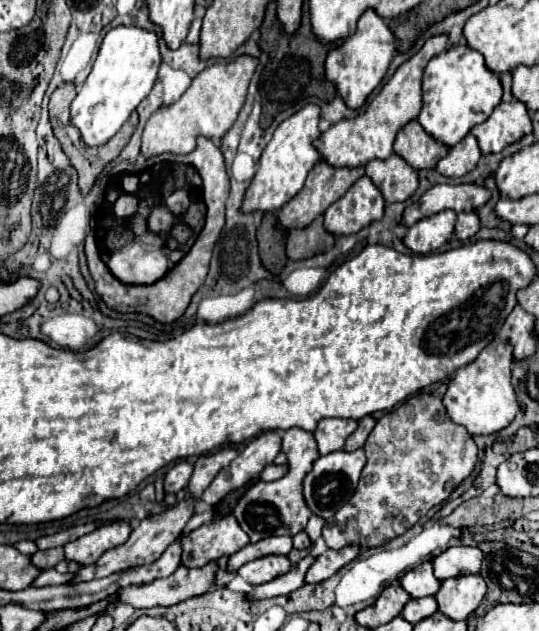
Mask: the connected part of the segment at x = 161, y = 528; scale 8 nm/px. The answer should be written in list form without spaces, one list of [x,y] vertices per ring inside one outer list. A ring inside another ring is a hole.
[[[189,498],[189,500],[183,500],[179,504],[175,504],[175,508],[159,514],[159,516],[151,516],[151,518],[145,518],[141,520],[139,524],[135,524],[129,540],[123,544],[123,546],[117,546],[115,550],[107,550],[107,554],[103,554],[99,558],[99,562],[91,564],[91,566],[83,566],[75,572],[75,578],[69,582],[69,584],[77,584],[77,582],[85,582],[85,580],[95,580],[95,578],[103,578],[103,576],[109,576],[109,574],[115,574],[119,570],[127,570],[127,568],[133,568],[133,566],[143,566],[143,564],[151,564],[153,560],[157,560],[165,548],[181,534],[181,530],[185,528],[185,524],[189,522],[189,518],[193,516],[195,512],[195,498]]]

